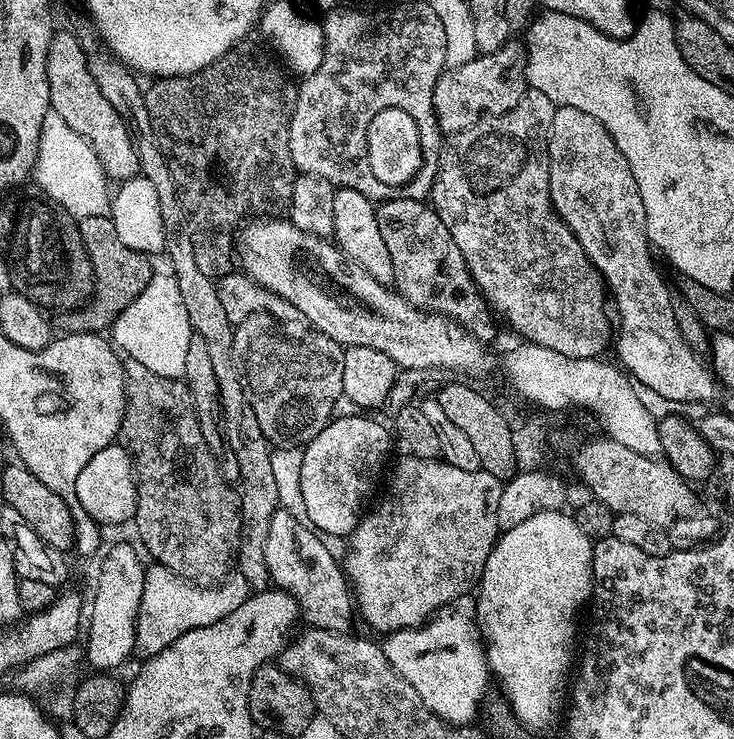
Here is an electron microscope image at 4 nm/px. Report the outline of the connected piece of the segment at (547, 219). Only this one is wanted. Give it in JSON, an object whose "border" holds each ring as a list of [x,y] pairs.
{"border":[[[528,90],[525,91],[524,97],[518,102],[518,106],[514,106],[510,111],[504,112],[500,116],[485,116],[474,126],[470,126],[461,132],[451,133],[447,137],[440,154],[440,165],[436,171],[436,181],[432,184],[430,203],[435,208],[438,218],[442,218],[446,230],[450,230],[450,238],[454,238],[454,242],[458,242],[458,250],[462,250],[462,258],[466,262],[468,273],[472,275],[477,288],[484,293],[485,301],[490,302],[491,307],[497,313],[500,311],[508,319],[509,326],[522,335],[520,337],[529,344],[537,344],[539,348],[554,350],[558,354],[566,354],[566,358],[590,360],[603,357],[605,355],[603,352],[607,348],[609,351],[614,340],[614,324],[610,319],[609,309],[606,307],[606,289],[602,283],[600,273],[590,262],[590,258],[585,254],[578,238],[574,238],[574,234],[566,226],[564,219],[556,213],[556,207],[553,206],[550,198],[548,134],[552,130],[556,110],[557,105],[552,104],[550,98],[546,98],[546,94]]]}

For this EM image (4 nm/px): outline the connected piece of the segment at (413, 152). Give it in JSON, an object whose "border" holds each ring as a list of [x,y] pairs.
{"border":[[[384,106],[372,114],[364,132],[364,154],[370,160],[370,174],[378,184],[392,192],[402,192],[408,188],[426,166],[426,160],[422,158],[424,132],[418,130],[414,118],[408,116],[410,112],[412,110],[402,106]]]}

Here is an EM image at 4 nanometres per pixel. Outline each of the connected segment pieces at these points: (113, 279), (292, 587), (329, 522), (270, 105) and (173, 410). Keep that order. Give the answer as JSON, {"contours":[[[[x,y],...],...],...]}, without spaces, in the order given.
{"contours":[[[[111,215],[82,218],[78,223],[86,254],[92,260],[92,269],[96,271],[96,286],[92,290],[92,297],[80,308],[57,311],[54,328],[57,333],[66,336],[91,332],[104,334],[111,329],[116,316],[122,314],[122,310],[130,306],[130,302],[134,302],[134,298],[138,298],[142,290],[146,290],[153,276],[154,266],[145,253],[130,250],[130,246],[122,246],[122,242],[116,237]]],[[[290,510],[276,511],[274,518],[270,518],[270,534],[266,534],[264,551],[268,579],[295,598],[305,625],[347,633],[354,613],[354,592],[341,561],[340,564],[336,561],[335,554],[323,542],[301,517]]],[[[339,416],[329,420],[310,443],[303,445],[302,502],[307,523],[317,533],[348,538],[360,525],[380,475],[381,480],[385,475],[384,463],[394,436],[389,425],[387,428],[368,416]]],[[[241,42],[222,54],[210,66],[198,70],[189,76],[166,76],[151,81],[144,93],[146,110],[150,118],[150,126],[158,138],[158,146],[162,146],[162,154],[170,166],[170,174],[176,183],[180,206],[184,211],[184,222],[190,234],[190,243],[194,245],[194,259],[202,274],[219,278],[228,275],[234,268],[234,235],[238,230],[238,220],[244,222],[249,218],[280,218],[287,213],[294,198],[294,182],[298,175],[294,166],[294,158],[290,158],[290,122],[296,105],[297,85],[288,81],[289,73],[279,64],[276,65],[260,48],[251,48],[248,42]]],[[[125,359],[124,365],[124,417],[120,423],[119,443],[132,455],[136,470],[136,515],[134,525],[140,531],[140,540],[144,543],[144,548],[153,557],[155,563],[163,564],[174,574],[178,574],[189,584],[203,584],[205,586],[215,586],[225,579],[233,571],[234,561],[237,559],[237,549],[240,547],[240,498],[237,489],[229,481],[225,480],[220,472],[220,466],[210,454],[210,446],[206,446],[206,438],[202,438],[202,426],[194,410],[192,395],[188,385],[183,379],[174,377],[162,377],[153,370],[148,370],[146,366],[136,360]]]]}

